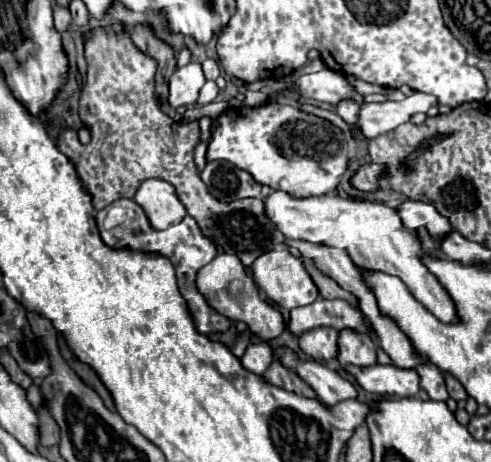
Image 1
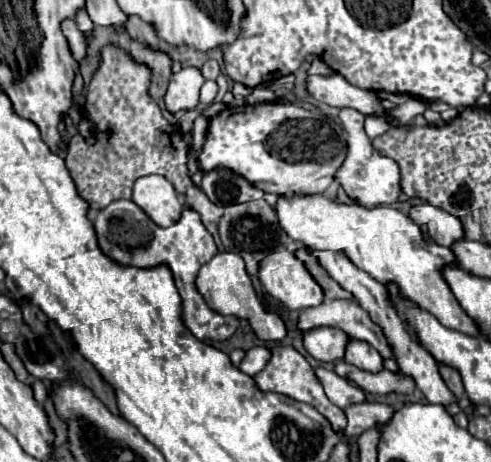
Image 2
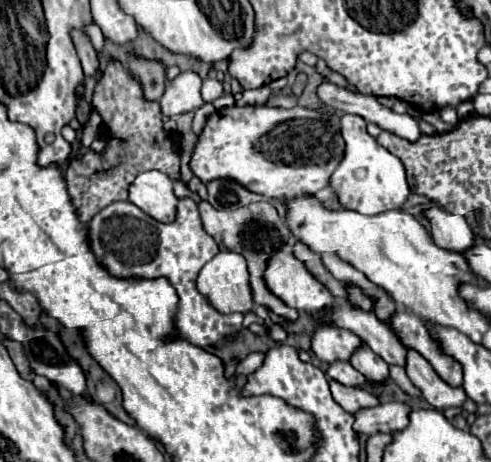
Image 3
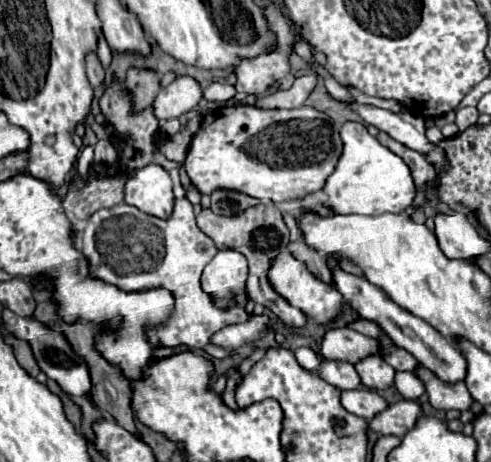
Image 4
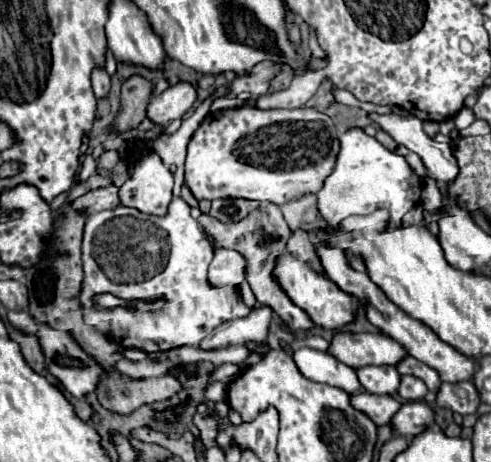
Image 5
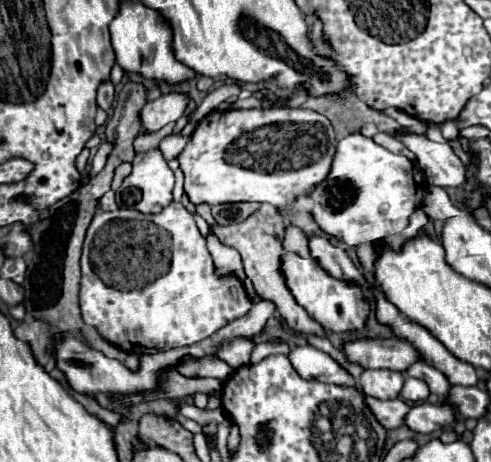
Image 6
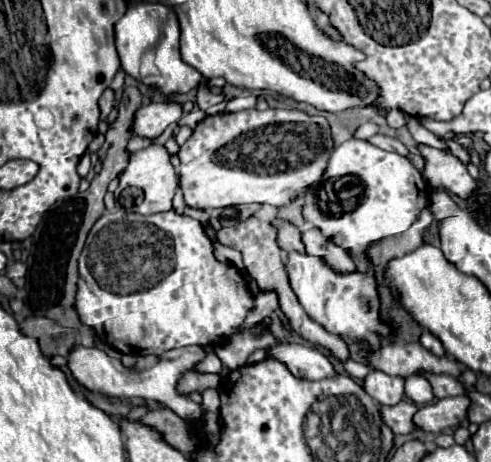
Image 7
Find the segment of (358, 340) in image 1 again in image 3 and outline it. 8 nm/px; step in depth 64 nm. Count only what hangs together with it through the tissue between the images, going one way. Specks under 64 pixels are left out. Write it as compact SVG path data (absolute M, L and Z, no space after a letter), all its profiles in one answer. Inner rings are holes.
M360 346L358 350L354 350L354 354L350 356L350 364L370 382L384 382L388 378L388 364L368 346Z

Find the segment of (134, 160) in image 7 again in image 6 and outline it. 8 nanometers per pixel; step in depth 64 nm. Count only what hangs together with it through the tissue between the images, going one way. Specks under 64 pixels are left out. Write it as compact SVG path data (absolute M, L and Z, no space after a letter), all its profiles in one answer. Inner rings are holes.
M150 150L146 154L136 154L132 160L132 174L116 190L116 200L120 208L134 208L142 214L158 214L172 202L174 172L168 168L168 162L160 150Z

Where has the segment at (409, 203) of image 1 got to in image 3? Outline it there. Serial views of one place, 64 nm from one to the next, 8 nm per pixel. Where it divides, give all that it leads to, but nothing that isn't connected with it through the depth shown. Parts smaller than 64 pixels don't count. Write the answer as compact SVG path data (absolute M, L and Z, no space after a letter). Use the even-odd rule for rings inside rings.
M438 206L422 210L422 216L426 216L430 222L430 234L436 246L452 252L464 252L464 248L474 244L474 234L462 216L450 214Z

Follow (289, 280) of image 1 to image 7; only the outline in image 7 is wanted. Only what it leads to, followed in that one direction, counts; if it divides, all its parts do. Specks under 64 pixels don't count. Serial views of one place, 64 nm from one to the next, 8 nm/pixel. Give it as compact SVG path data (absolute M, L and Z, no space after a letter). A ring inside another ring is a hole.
M298 252L288 254L286 270L290 276L290 286L298 302L306 310L306 314L314 322L322 324L328 332L338 334L342 338L350 338L350 340L354 338L362 340L366 338L368 332L376 332L376 334L390 332L390 326L382 324L378 318L380 302L376 294L374 276L370 272L368 274L354 272L348 276L340 276L338 272L332 272L332 268L324 264L324 260L316 256L308 256L308 254L298 254Z

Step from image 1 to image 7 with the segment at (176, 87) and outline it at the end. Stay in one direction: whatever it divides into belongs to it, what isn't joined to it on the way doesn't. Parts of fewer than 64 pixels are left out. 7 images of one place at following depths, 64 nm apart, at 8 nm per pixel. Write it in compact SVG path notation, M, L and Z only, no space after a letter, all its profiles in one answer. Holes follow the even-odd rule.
M150 102L136 112L132 124L134 132L144 138L156 138L172 122L178 122L182 116L182 106L178 102Z

